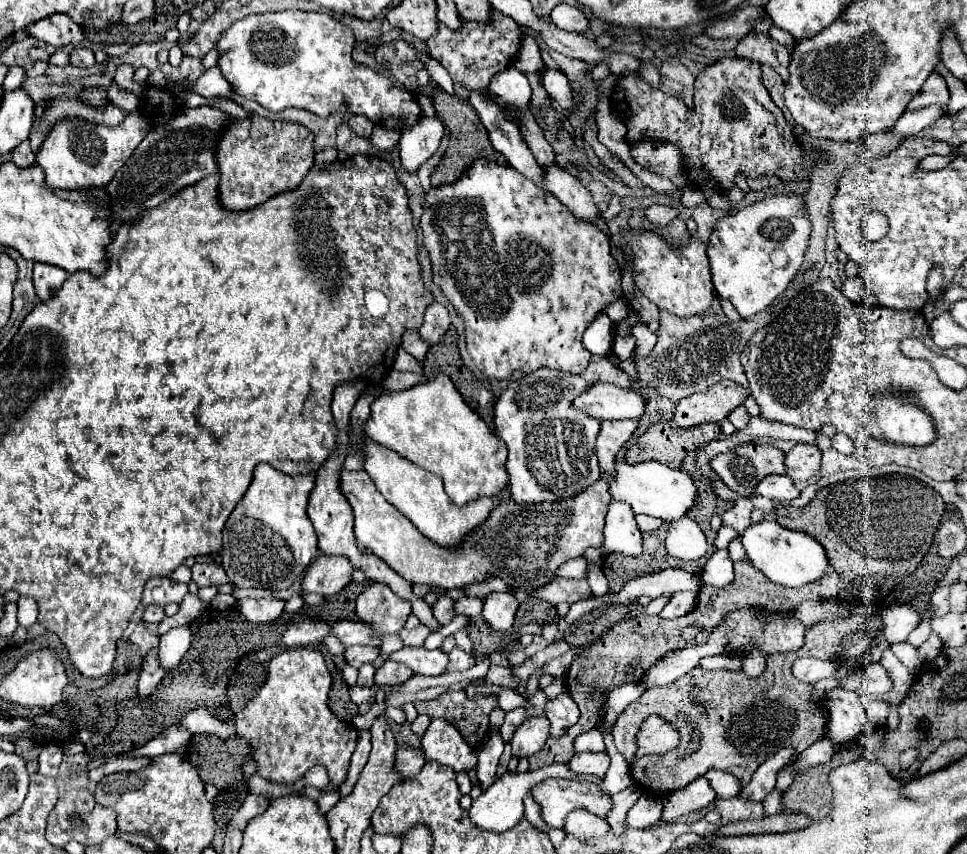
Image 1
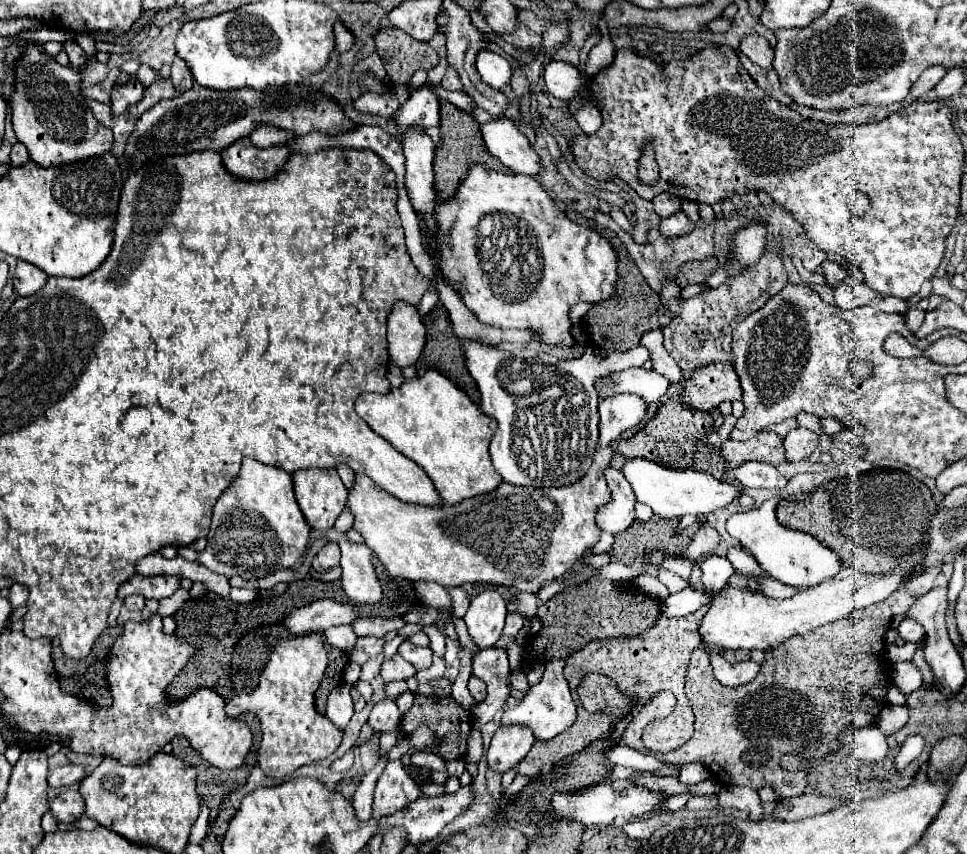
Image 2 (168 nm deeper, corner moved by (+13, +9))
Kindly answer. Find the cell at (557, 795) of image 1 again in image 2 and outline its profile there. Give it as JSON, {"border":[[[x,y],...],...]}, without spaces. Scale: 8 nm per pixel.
{"border":[[[598,782],[598,784],[590,784],[586,788],[574,790],[574,792],[556,792],[552,796],[552,810],[558,816],[566,816],[566,818],[574,818],[578,822],[584,824],[598,824],[598,826],[606,826],[606,824],[614,824],[614,822],[628,822],[630,818],[636,816],[644,816],[650,814],[652,810],[660,808],[660,802],[666,796],[650,792],[646,788],[626,788],[626,790],[612,790],[612,786],[608,782]]]}

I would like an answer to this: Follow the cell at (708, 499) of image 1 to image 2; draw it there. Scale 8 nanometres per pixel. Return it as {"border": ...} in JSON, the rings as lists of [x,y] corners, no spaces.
{"border":[[[652,516],[648,522],[634,522],[630,530],[614,536],[610,550],[612,562],[632,564],[648,550],[662,550],[668,556],[682,556],[684,548],[692,542],[692,526],[674,534],[678,520],[662,520]]]}

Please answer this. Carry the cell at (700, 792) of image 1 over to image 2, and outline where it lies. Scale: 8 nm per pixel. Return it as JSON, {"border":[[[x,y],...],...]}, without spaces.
{"border":[[[694,762],[694,764],[686,764],[686,766],[680,770],[678,780],[684,782],[684,784],[688,784],[688,786],[692,786],[692,784],[696,784],[696,782],[706,780],[708,776],[710,776],[710,772],[706,770],[706,766],[702,766],[700,762]]]}

